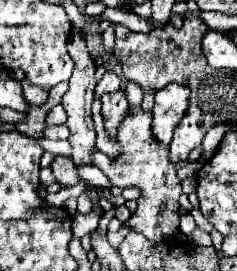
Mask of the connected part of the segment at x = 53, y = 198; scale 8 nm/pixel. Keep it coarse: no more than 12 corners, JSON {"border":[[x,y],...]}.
{"border":[[86,181],[73,187],[61,187],[45,199],[51,206],[62,207],[71,197],[93,187]]}

